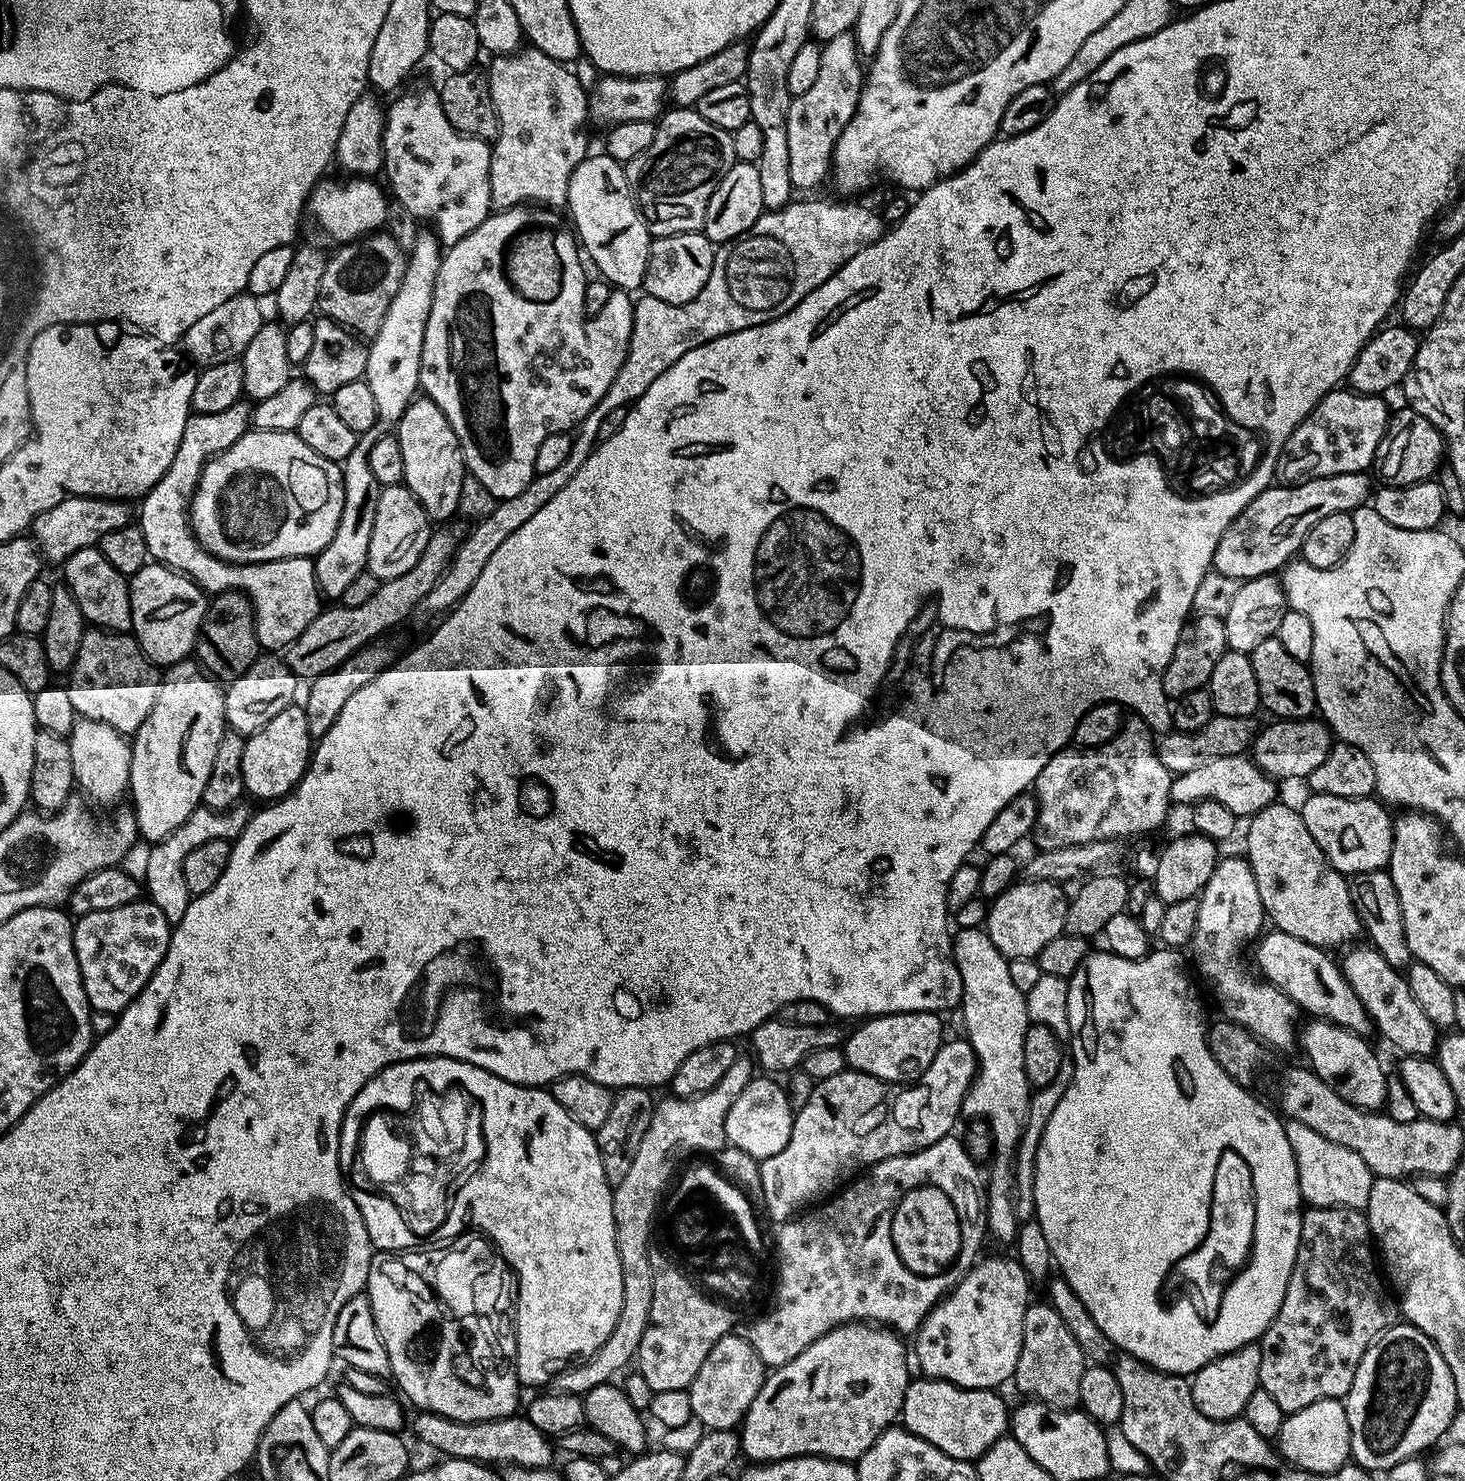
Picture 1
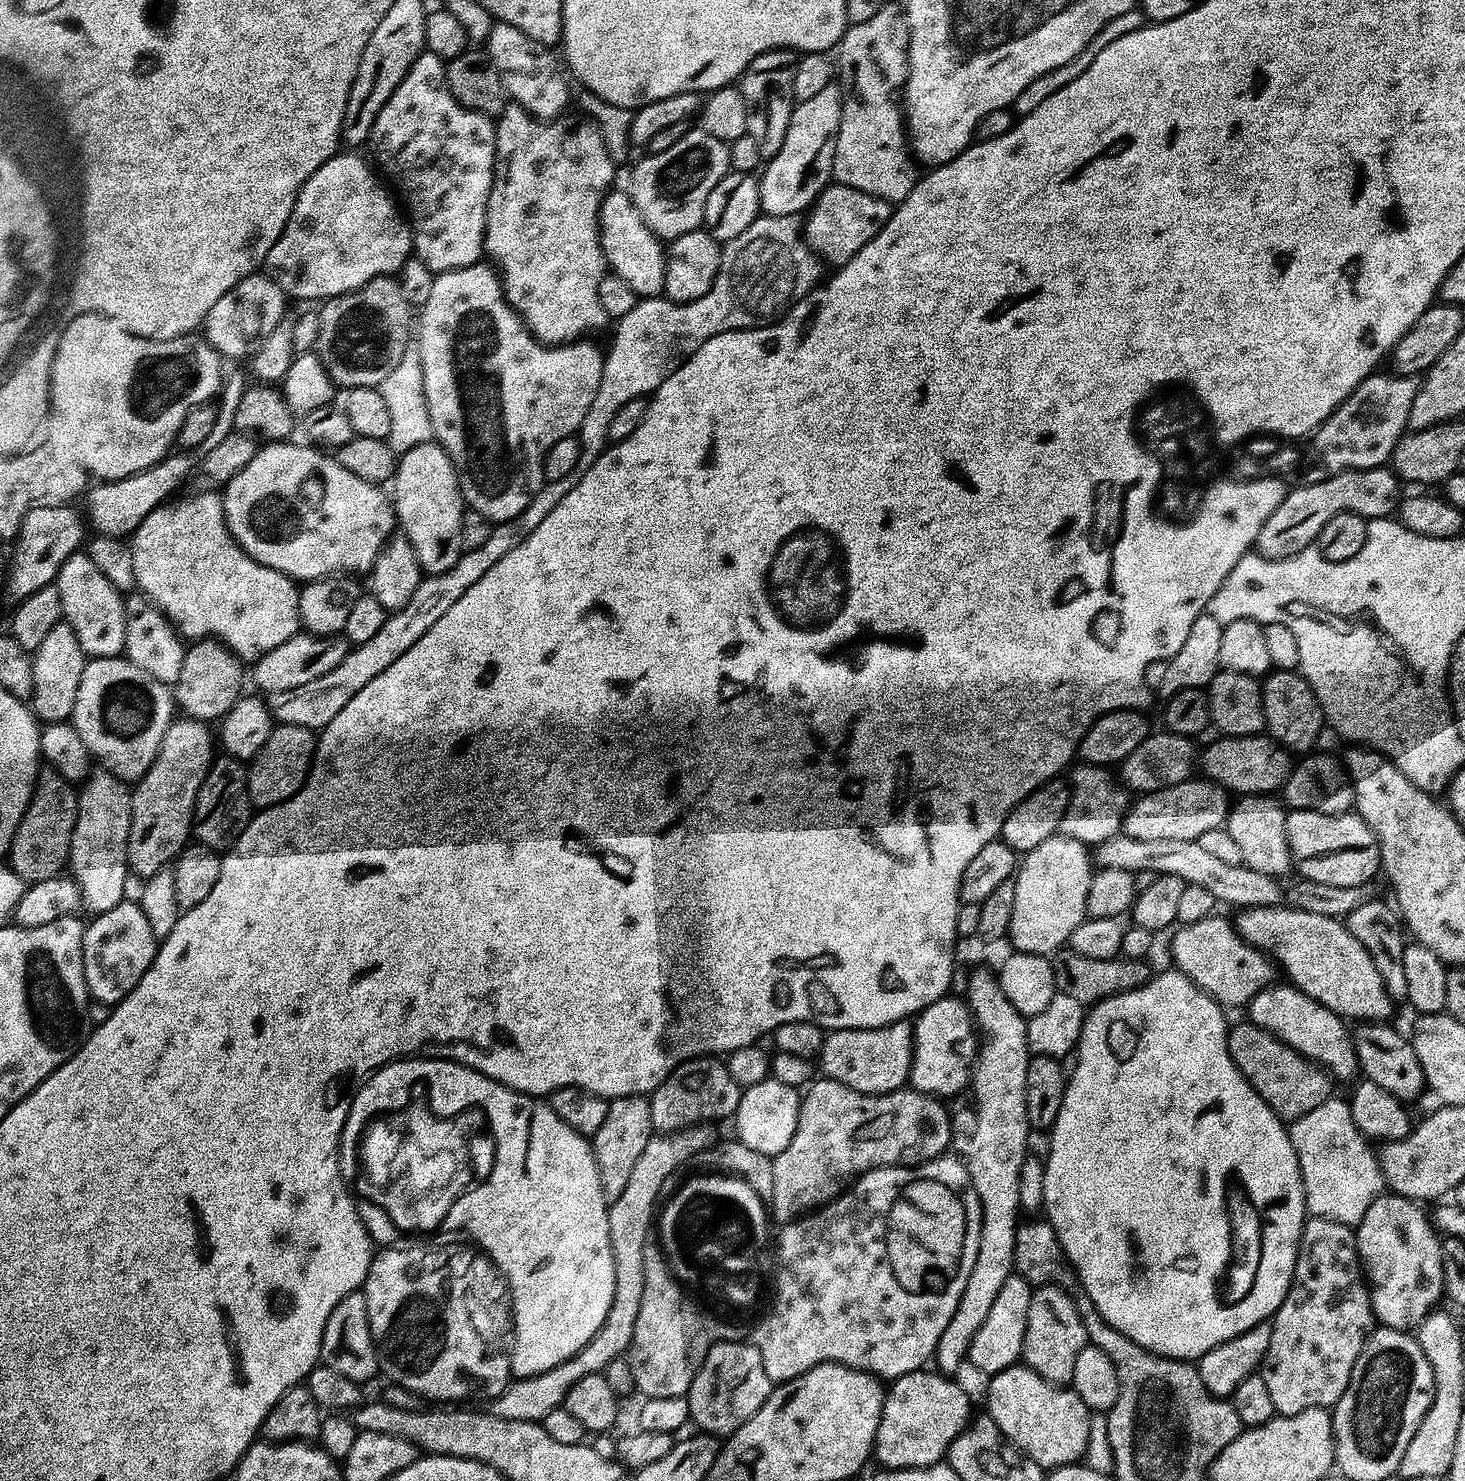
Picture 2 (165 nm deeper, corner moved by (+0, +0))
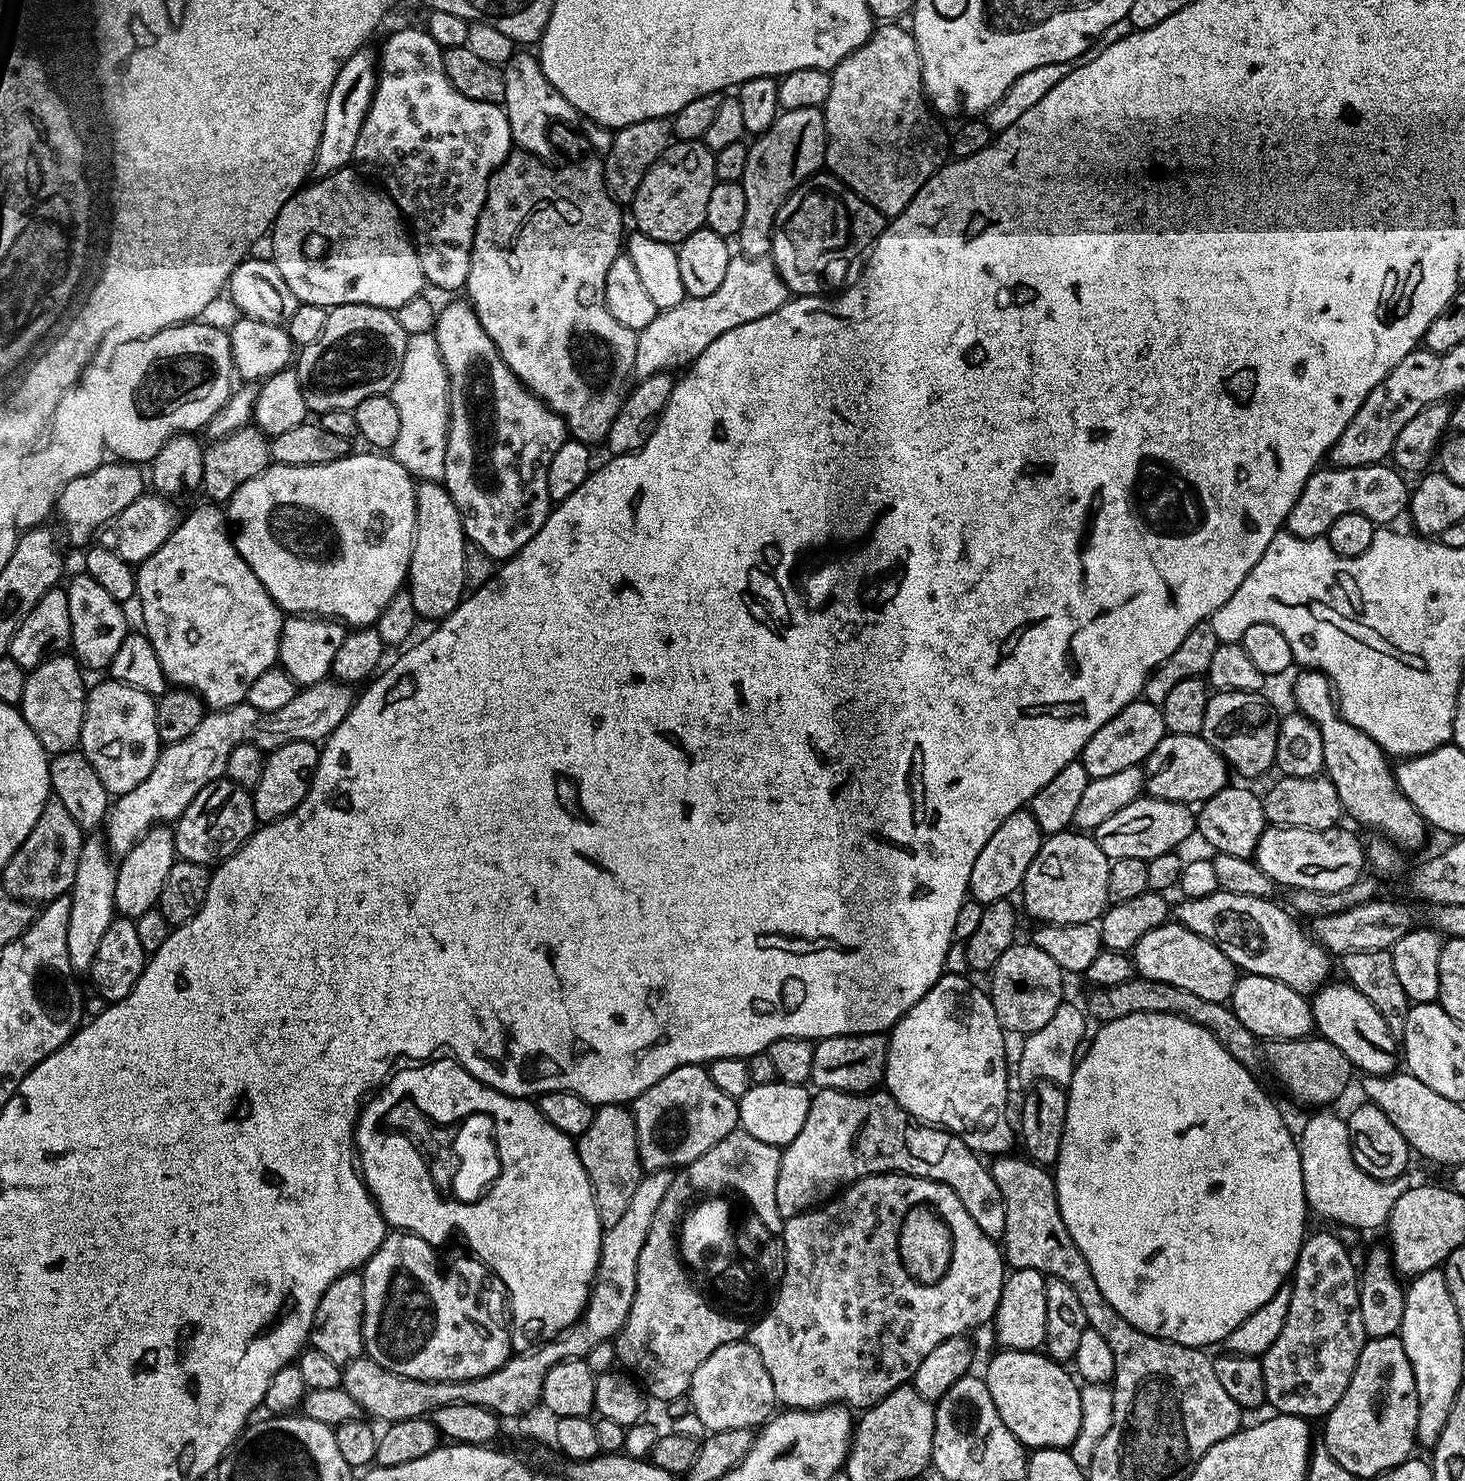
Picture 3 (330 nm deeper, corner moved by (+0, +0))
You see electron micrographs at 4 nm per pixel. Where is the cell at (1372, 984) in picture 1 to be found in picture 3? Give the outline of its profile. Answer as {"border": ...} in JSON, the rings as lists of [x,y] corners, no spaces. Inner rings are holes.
{"border":[[[1219,891],[1206,894],[1206,898],[1181,899],[1177,908],[1175,905],[1174,920],[1175,923],[1194,930],[1194,934],[1214,942],[1214,946],[1218,946],[1218,950],[1222,950],[1222,954],[1226,954],[1226,958],[1230,958],[1230,962],[1241,973],[1274,978],[1278,982],[1286,982],[1286,986],[1299,992],[1315,994],[1321,986],[1329,983],[1331,976],[1328,975],[1332,972],[1334,957],[1313,938],[1305,925],[1303,928],[1299,924],[1301,921],[1287,907],[1279,908],[1274,901],[1272,898],[1250,898],[1246,894]]]}

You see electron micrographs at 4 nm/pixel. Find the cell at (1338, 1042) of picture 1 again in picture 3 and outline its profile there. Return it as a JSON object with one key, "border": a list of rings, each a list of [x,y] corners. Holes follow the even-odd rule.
{"border":[[[1244,974],[1237,979],[1230,1001],[1232,1012],[1257,1038],[1268,1040],[1297,1040],[1313,1035],[1312,1006],[1303,992],[1286,986],[1274,978]]]}

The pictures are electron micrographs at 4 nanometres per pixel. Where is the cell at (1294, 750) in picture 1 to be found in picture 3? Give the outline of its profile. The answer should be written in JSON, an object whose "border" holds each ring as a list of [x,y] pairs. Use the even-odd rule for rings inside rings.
{"border":[[[1165,734],[1162,742],[1144,761],[1144,792],[1154,798],[1178,802],[1189,806],[1209,800],[1218,790],[1229,787],[1230,765],[1228,761],[1206,742],[1203,736],[1190,734]]]}

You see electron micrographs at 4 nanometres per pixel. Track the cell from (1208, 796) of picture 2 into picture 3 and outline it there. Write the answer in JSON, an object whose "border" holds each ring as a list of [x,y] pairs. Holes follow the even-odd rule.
{"border":[[[1144,794],[1099,824],[1094,830],[1094,839],[1102,854],[1106,854],[1111,861],[1122,858],[1148,861],[1150,858],[1158,858],[1158,854],[1177,851],[1181,847],[1179,844],[1186,843],[1194,836],[1196,817],[1197,813],[1189,805]]]}

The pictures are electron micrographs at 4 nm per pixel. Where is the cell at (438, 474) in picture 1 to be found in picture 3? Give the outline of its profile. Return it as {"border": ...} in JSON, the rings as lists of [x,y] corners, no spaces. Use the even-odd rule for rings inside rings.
{"border":[[[426,480],[416,485],[416,529],[408,567],[406,591],[421,621],[439,622],[458,607],[466,595],[463,554],[466,545],[464,518],[443,483]]]}

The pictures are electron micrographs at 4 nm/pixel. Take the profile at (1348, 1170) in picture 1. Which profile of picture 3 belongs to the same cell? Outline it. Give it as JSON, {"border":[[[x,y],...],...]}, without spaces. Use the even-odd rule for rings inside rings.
{"border":[[[1318,1114],[1312,1117],[1299,1133],[1300,1161],[1302,1162],[1303,1192],[1305,1203],[1309,1209],[1328,1219],[1336,1222],[1338,1226],[1355,1228],[1360,1232],[1374,1228],[1385,1227],[1389,1218],[1390,1210],[1394,1203],[1398,1202],[1412,1185],[1409,1175],[1396,1176],[1393,1180],[1376,1180],[1370,1178],[1365,1171],[1353,1160],[1352,1144],[1349,1142],[1347,1121],[1334,1114]]]}

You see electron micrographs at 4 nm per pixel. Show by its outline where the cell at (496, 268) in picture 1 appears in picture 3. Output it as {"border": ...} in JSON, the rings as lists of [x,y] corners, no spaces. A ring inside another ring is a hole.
{"border":[[[467,299],[449,300],[452,301],[445,308],[439,309],[434,329],[448,375],[448,441],[442,483],[464,518],[465,537],[495,562],[503,562],[511,560],[542,530],[554,504],[546,486],[548,467],[570,433],[564,419],[528,391],[502,362],[494,342],[490,342],[490,334],[482,330],[482,322],[478,322]]]}

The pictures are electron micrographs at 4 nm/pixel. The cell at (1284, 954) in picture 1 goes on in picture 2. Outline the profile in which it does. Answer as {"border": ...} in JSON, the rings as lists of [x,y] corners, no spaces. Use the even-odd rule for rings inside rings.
{"border":[[[1213,914],[1202,918],[1202,922],[1177,927],[1172,934],[1172,960],[1176,963],[1173,965],[1222,1006],[1229,1009],[1239,1004],[1246,1006],[1273,983],[1273,961],[1253,944],[1245,942],[1236,933],[1236,925],[1231,919],[1223,920],[1220,914]]]}

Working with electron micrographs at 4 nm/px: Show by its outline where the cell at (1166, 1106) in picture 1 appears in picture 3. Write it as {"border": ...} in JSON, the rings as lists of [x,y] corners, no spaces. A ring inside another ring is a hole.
{"border":[[[1126,1014],[1126,1018],[1101,1023],[1094,1032],[1094,1046],[1090,1054],[1077,1063],[1072,1080],[1067,1084],[1068,1109],[1066,1126],[1062,1134],[1062,1146],[1054,1165],[1056,1197],[1074,1238],[1074,1246],[1086,1258],[1102,1298],[1118,1310],[1130,1326],[1142,1330],[1159,1340],[1169,1340],[1182,1346],[1207,1349],[1207,1344],[1219,1345],[1237,1326],[1242,1326],[1258,1306],[1266,1306],[1270,1298],[1291,1277],[1300,1248],[1304,1245],[1304,1215],[1310,1209],[1303,1192],[1302,1162],[1297,1137],[1292,1136],[1282,1113],[1264,1093],[1264,1088],[1255,1080],[1253,1073],[1235,1060],[1221,1046],[1218,1038],[1202,1026],[1174,1014]]]}

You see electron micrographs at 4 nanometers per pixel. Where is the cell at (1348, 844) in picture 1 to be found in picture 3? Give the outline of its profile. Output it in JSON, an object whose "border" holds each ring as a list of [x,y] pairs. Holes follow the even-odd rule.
{"border":[[[1294,826],[1265,827],[1256,847],[1256,865],[1272,879],[1273,885],[1280,884],[1285,890],[1346,890],[1365,875],[1366,844],[1359,840],[1350,829],[1337,826],[1330,830],[1306,830]]]}

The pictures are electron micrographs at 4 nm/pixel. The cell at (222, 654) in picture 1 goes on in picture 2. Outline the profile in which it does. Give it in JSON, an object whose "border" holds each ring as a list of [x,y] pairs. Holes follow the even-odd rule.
{"border":[[[211,638],[189,643],[174,685],[175,707],[179,711],[181,708],[184,711],[181,713],[189,720],[219,722],[245,691],[244,680],[246,684],[245,665],[225,644]]]}

